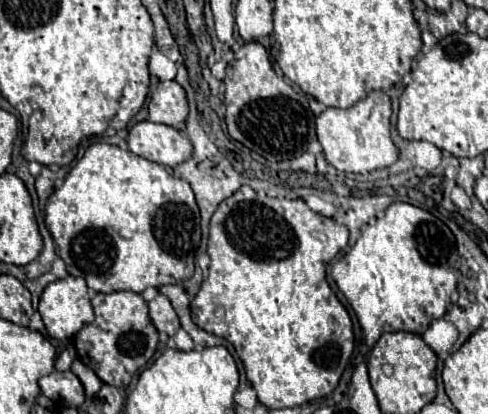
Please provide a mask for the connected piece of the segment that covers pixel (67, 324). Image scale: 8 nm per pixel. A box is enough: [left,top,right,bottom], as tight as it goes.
[38,276,94,338]

